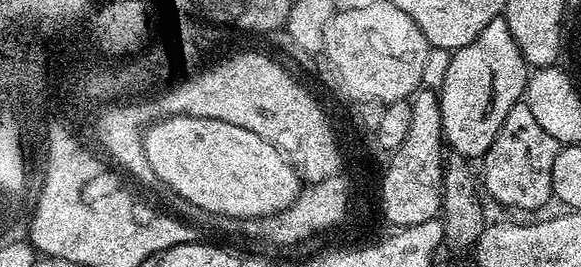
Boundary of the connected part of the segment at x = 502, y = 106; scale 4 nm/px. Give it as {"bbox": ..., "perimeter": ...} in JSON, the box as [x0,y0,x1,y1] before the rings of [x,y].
{"bbox":[438,16,529,160],"perimeter":[[[500,16],[489,20],[481,32],[468,46],[462,46],[454,51],[447,62],[447,71],[443,74],[443,87],[438,87],[439,107],[441,108],[441,124],[443,125],[443,140],[450,151],[460,158],[479,160],[485,152],[489,152],[489,144],[501,132],[501,123],[509,113],[509,108],[524,97],[529,77],[529,67],[521,56],[521,48],[517,40],[513,40],[513,32],[509,32],[506,17]]]}

